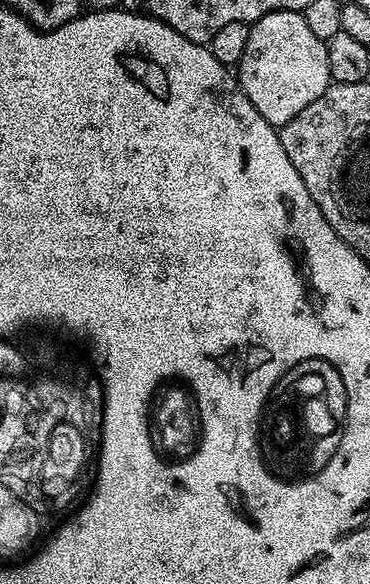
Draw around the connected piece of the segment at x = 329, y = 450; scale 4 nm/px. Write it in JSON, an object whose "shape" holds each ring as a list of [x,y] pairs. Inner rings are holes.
{"shape":[[[295,363],[279,371],[279,379],[267,387],[267,395],[263,395],[263,403],[259,403],[259,415],[255,415],[255,455],[259,455],[259,467],[263,467],[267,479],[275,479],[275,483],[283,483],[283,487],[315,483],[315,479],[335,463],[335,455],[339,455],[339,447],[343,447],[343,439],[347,439],[347,423],[351,423],[351,409],[347,417],[337,419],[317,397],[315,389],[303,383],[299,375],[293,375],[293,365]]]}

